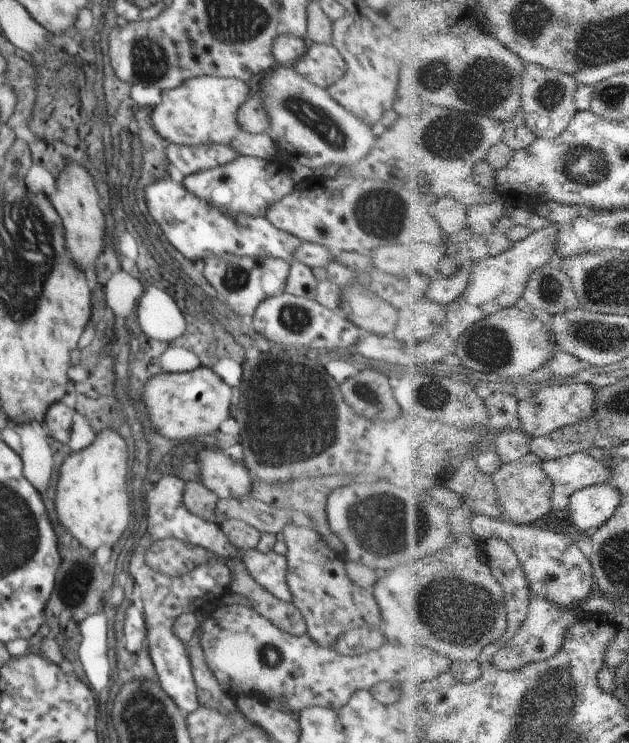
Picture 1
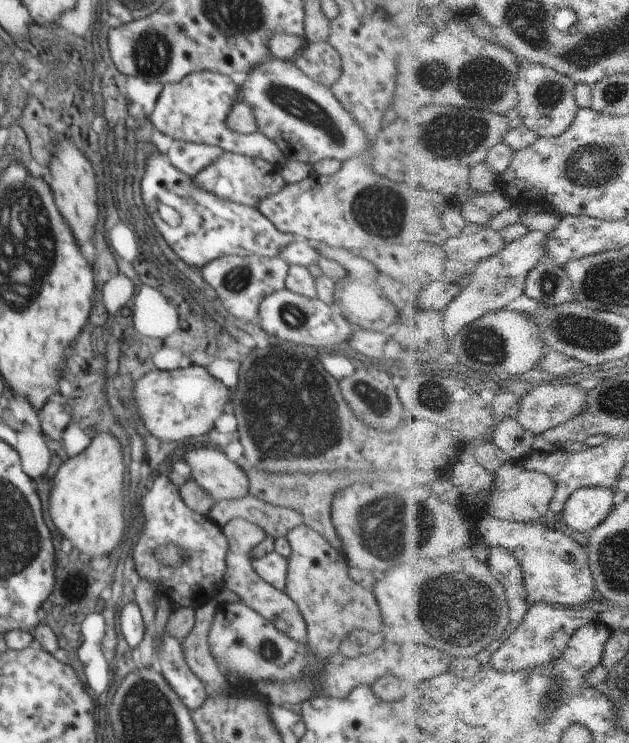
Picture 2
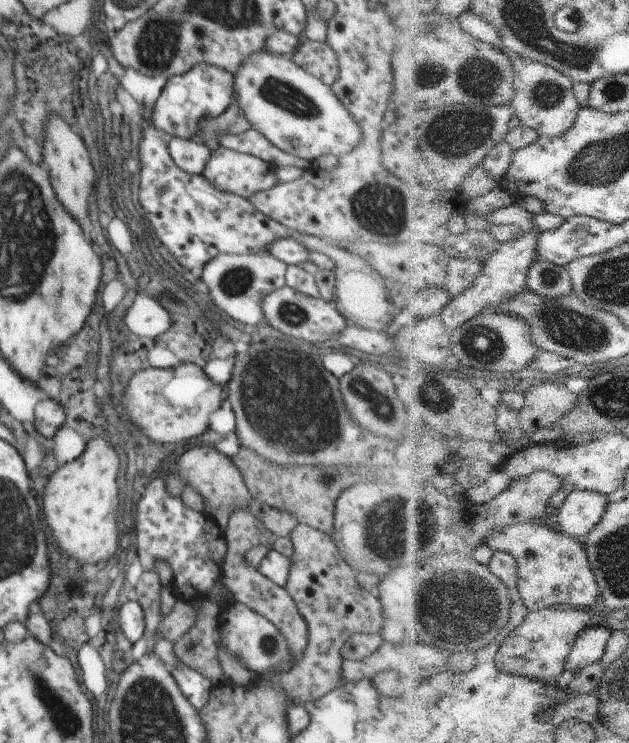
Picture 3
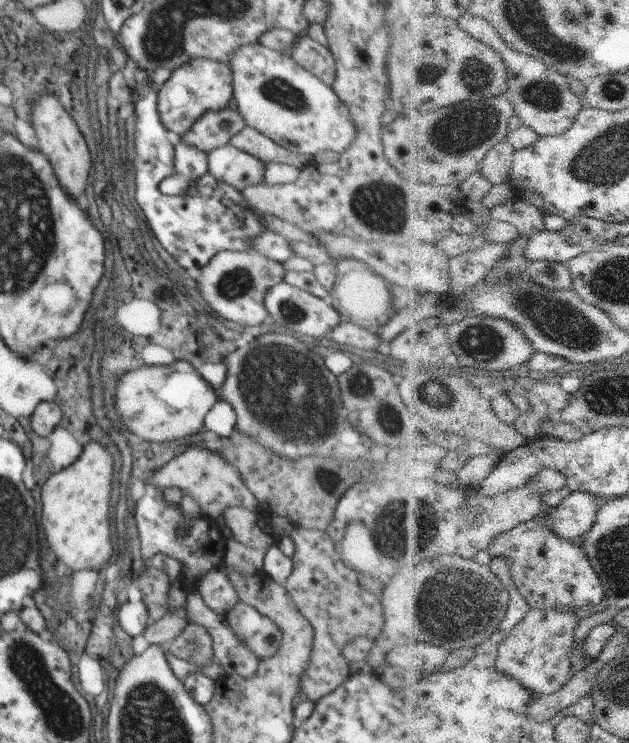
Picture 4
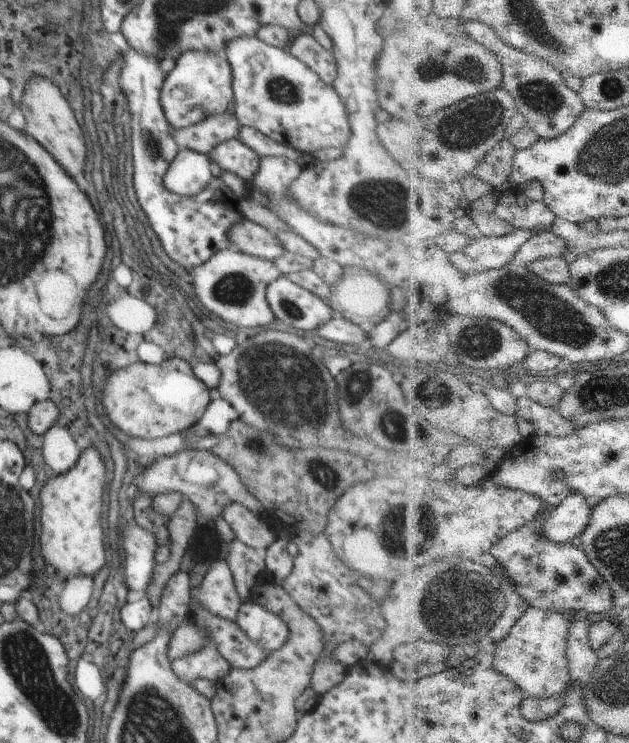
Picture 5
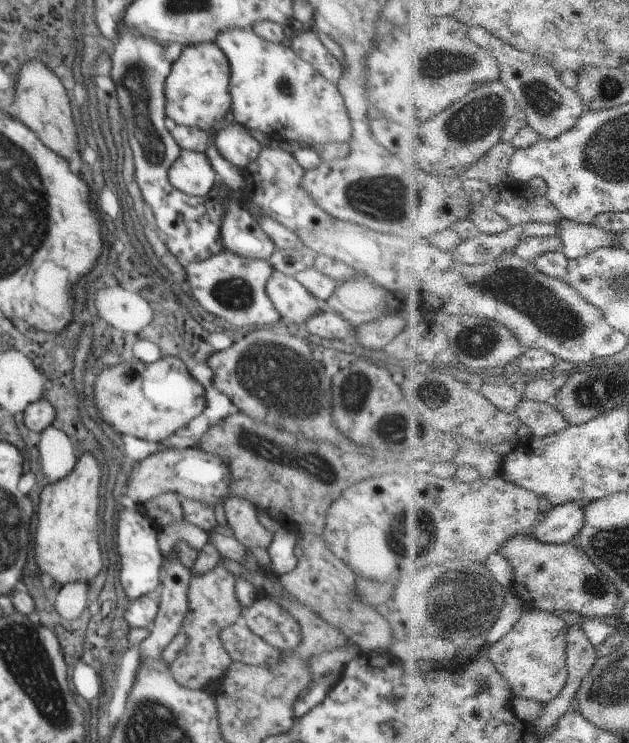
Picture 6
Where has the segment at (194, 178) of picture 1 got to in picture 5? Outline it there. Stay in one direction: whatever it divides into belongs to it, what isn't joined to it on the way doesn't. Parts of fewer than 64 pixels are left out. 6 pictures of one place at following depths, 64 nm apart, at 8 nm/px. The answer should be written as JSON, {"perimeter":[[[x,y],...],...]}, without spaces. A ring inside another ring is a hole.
{"perimeter":[[[238,136],[215,146],[208,154],[208,158],[219,174],[219,170],[233,172],[246,182],[253,182],[253,178],[260,173],[261,157],[250,148],[239,142]]]}

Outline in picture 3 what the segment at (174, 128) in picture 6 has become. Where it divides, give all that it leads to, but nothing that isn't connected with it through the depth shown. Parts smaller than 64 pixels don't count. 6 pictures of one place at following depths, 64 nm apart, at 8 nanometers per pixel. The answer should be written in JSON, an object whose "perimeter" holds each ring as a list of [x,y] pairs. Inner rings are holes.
{"perimeter":[[[236,100],[215,119],[202,119],[195,140],[204,143],[209,149],[218,148],[218,133],[242,134],[250,130],[251,124]]]}

